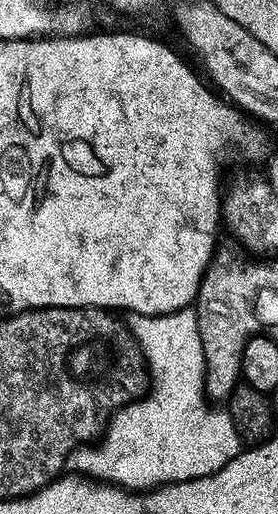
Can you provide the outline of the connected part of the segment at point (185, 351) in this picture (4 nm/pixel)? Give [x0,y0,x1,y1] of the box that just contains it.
[67,308,241,492]

